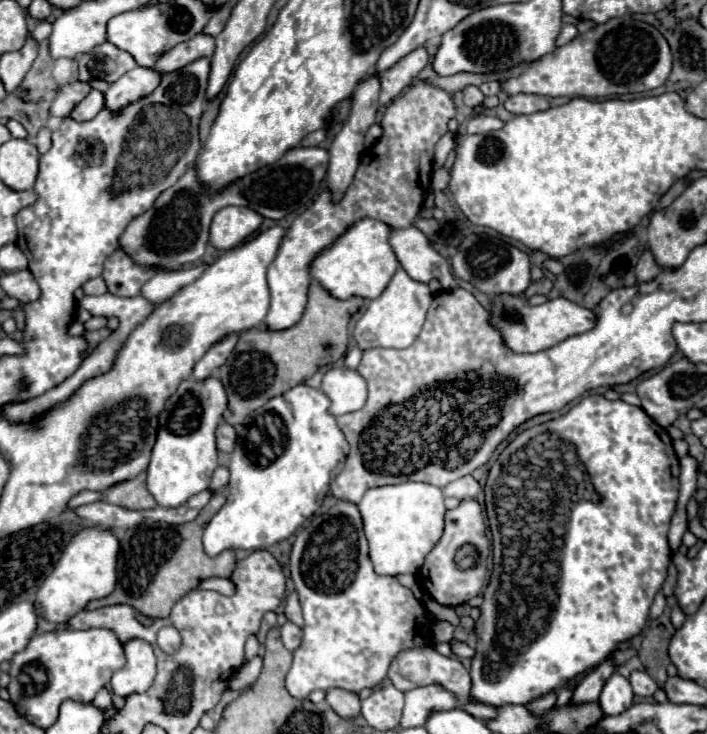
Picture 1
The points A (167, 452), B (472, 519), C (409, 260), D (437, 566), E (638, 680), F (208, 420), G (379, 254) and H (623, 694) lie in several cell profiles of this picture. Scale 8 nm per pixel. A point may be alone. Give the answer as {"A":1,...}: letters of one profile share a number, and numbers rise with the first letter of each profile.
{"A":1,"B":2,"C":3,"D":2,"E":4,"F":1,"G":5,"H":6}

